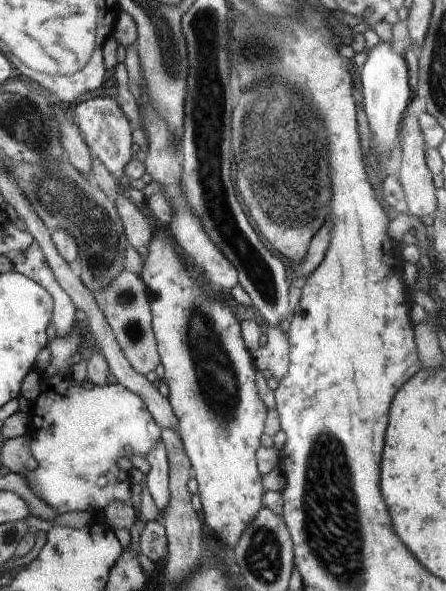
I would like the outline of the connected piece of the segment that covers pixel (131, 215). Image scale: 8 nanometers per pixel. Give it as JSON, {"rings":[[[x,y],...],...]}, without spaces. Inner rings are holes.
{"rings":[[[119,195],[115,206],[121,217],[128,244],[131,244],[139,252],[144,261],[147,250],[149,250],[149,244],[151,244],[151,236],[153,236],[153,230],[149,226],[147,218],[135,206],[135,203],[125,196]]]}

